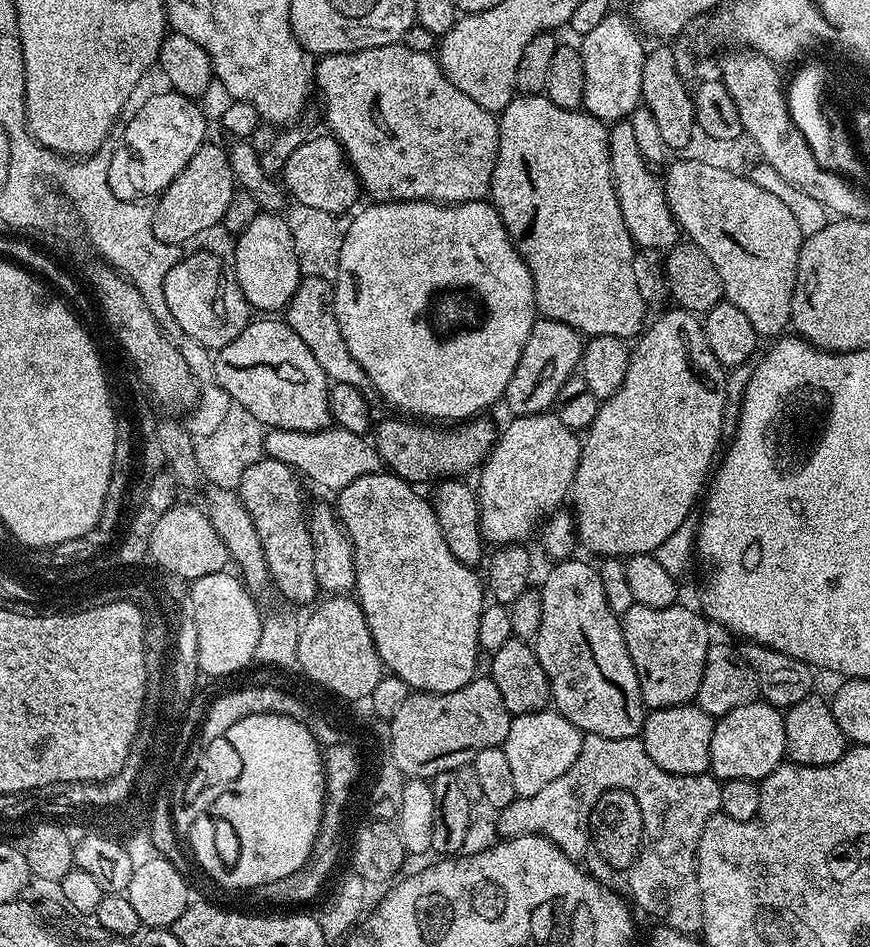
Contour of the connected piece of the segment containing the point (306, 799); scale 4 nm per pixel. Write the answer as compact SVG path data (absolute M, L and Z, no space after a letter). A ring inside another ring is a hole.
M250 714L250 718L242 718L240 722L234 722L230 726L232 731L232 744L240 748L240 756L244 756L244 776L240 776L240 792L234 799L222 802L218 809L217 820L210 822L201 822L192 828L192 844L190 852L196 855L196 860L200 863L200 868L208 876L213 876L224 888L252 888L258 890L264 884L278 882L278 878L286 878L294 874L310 858L314 842L318 838L319 826L323 818L323 806L325 799L324 790L324 758L321 745L316 743L315 736L312 735L312 729L306 724L299 724L294 718L283 716L282 714Z

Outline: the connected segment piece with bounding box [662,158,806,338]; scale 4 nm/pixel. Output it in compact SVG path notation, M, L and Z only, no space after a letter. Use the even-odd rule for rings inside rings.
M675 160L668 173L663 173L662 183L681 233L714 262L714 270L722 278L723 299L745 312L757 337L779 337L792 322L798 258L806 239L793 211L739 171ZM760 288L768 295L765 300L756 296Z

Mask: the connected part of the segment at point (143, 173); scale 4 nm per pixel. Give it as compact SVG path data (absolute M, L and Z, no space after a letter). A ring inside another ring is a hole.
M163 90L157 96L152 96L132 117L128 120L128 125L124 128L124 133L118 136L116 149L112 151L112 161L110 162L110 189L122 200L144 202L147 196L151 198L159 197L170 182L194 158L194 150L198 146L206 143L204 136L208 132L208 120L204 117L204 112L199 108L197 101L191 96L183 96L171 90Z

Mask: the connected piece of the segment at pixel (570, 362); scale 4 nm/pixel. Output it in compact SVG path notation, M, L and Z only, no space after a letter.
M537 318L530 330L530 338L526 338L526 346L522 346L522 358L518 358L518 366L514 366L510 382L506 382L503 403L508 404L511 415L529 416L549 411L556 403L558 390L562 390L562 382L577 375L583 349L581 333L566 326L566 322Z

